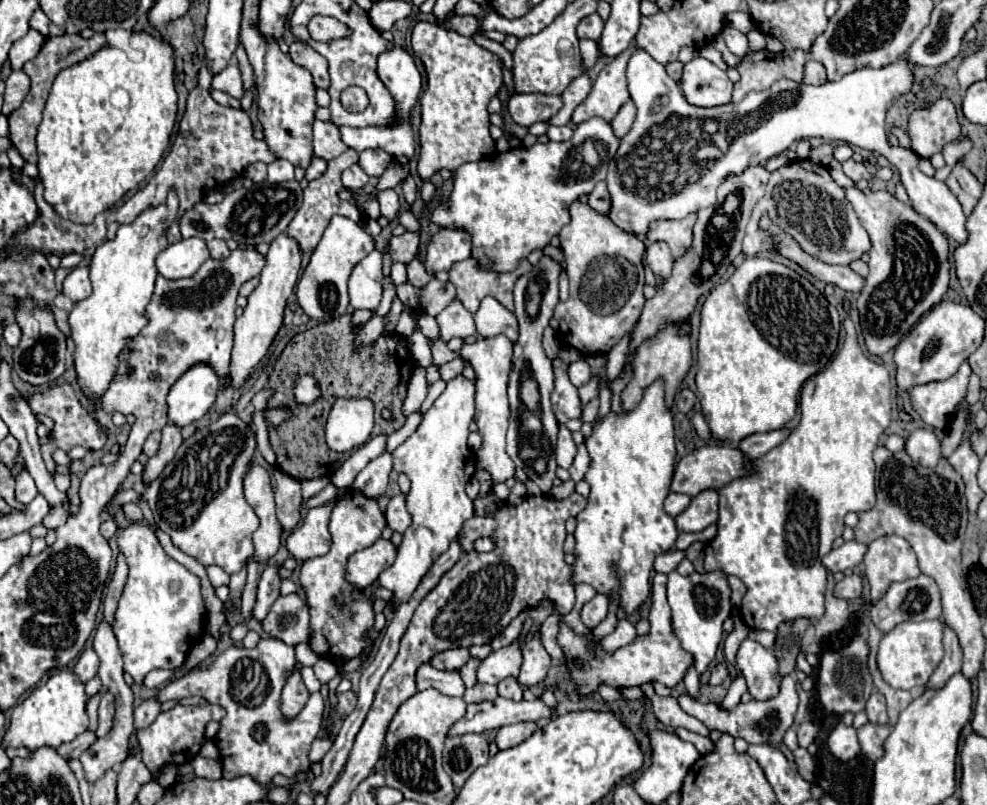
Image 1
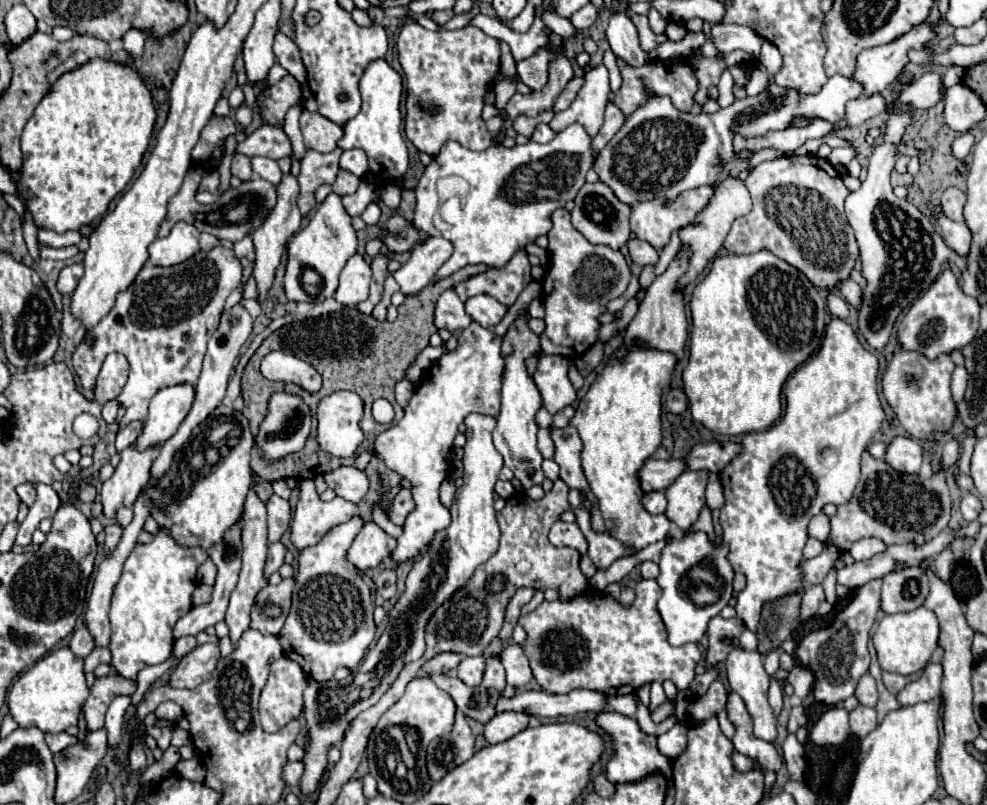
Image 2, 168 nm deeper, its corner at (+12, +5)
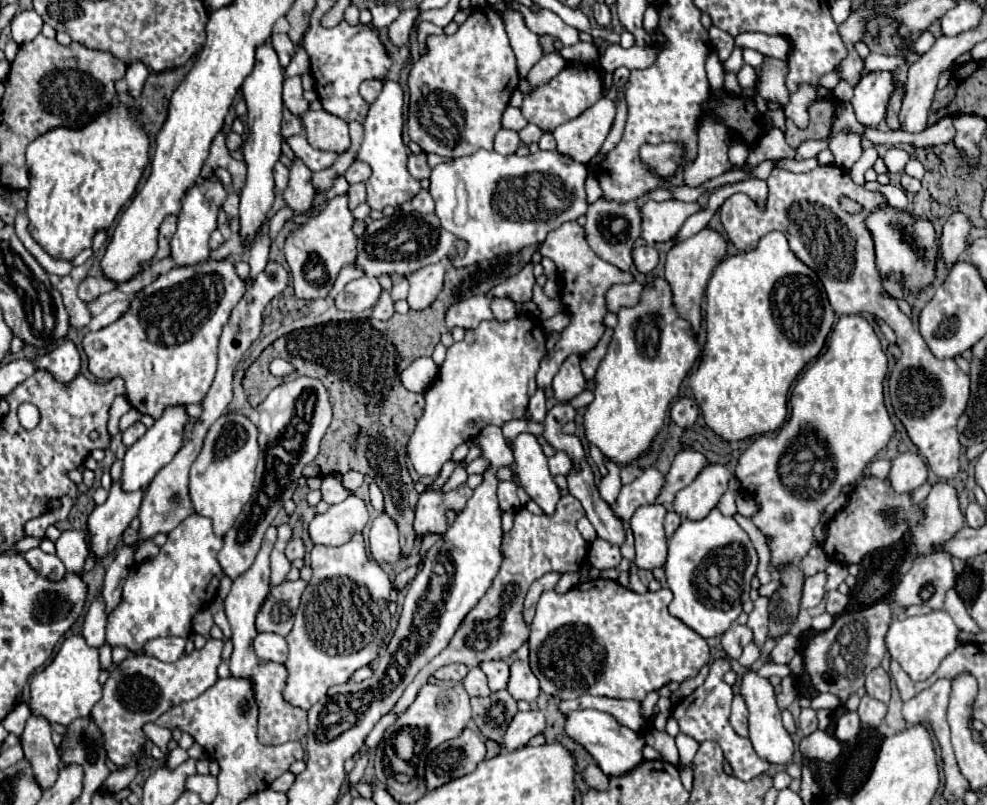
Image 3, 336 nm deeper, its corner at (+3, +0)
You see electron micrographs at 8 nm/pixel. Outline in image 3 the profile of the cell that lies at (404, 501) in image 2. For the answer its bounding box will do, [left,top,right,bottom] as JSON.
[415,483,473,535]

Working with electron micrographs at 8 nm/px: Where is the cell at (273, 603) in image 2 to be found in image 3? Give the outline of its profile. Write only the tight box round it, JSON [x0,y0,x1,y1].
[255,579,307,635]

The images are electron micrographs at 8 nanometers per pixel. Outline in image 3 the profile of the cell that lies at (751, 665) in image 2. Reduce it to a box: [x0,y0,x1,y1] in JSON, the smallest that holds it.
[739,671,795,765]

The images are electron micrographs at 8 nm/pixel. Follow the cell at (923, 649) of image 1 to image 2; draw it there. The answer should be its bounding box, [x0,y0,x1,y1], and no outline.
[872,608,940,676]

